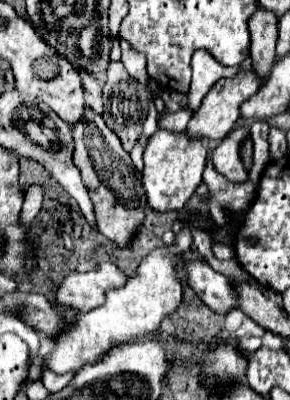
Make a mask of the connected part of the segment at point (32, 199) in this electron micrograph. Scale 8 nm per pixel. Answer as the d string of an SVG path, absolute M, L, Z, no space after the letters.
M31 186L27 192L25 192L25 202L23 202L23 210L21 210L21 216L19 216L19 224L23 224L25 228L31 226L31 222L35 220L39 208L41 208L41 200L43 200L43 188L41 186Z

